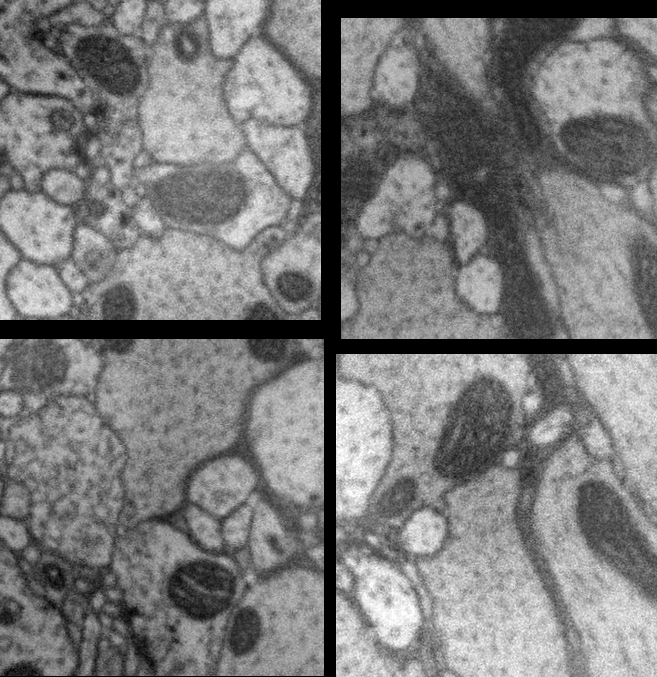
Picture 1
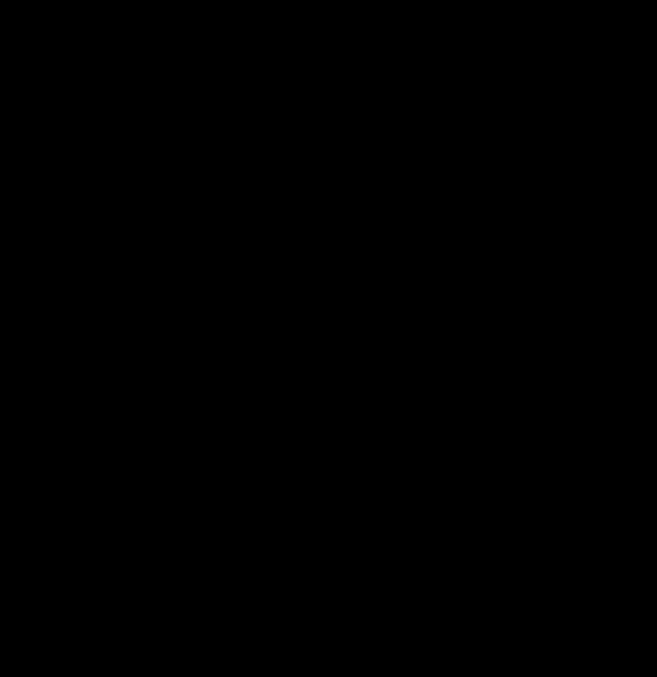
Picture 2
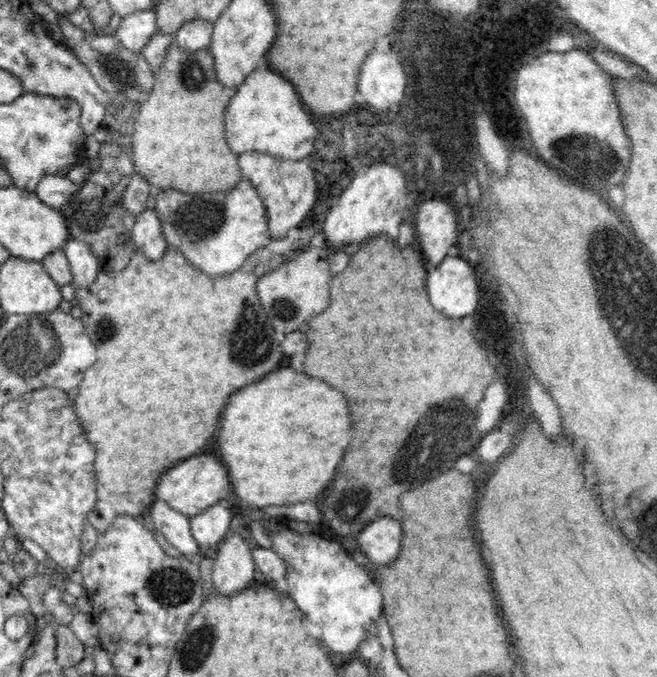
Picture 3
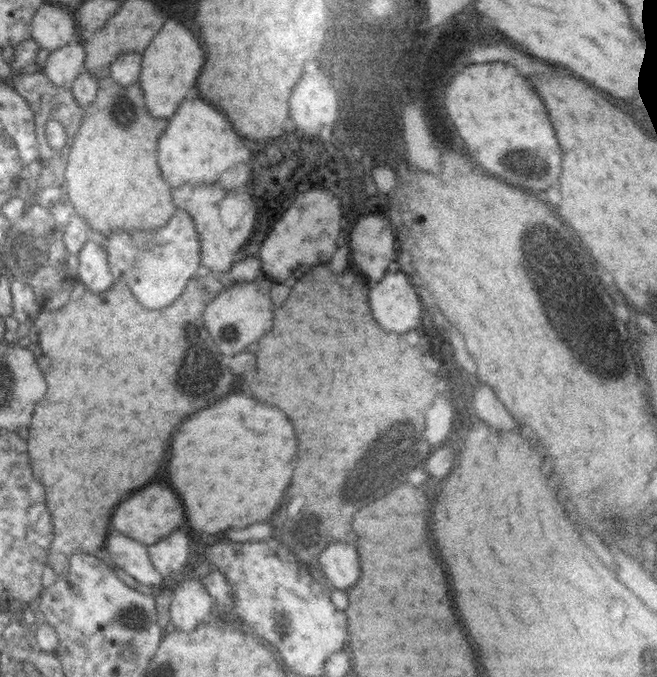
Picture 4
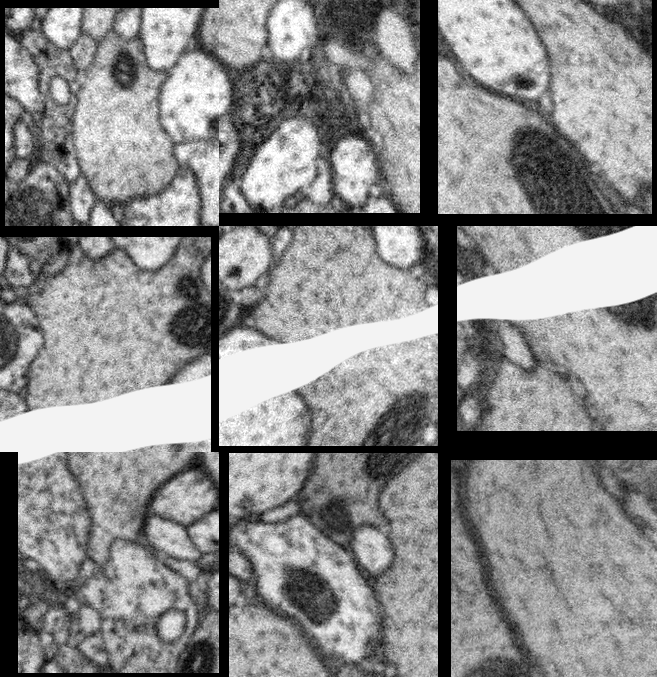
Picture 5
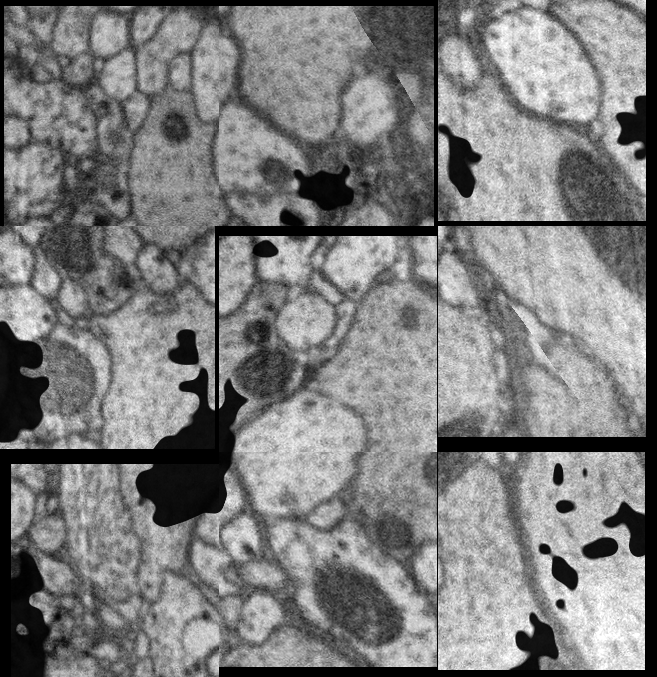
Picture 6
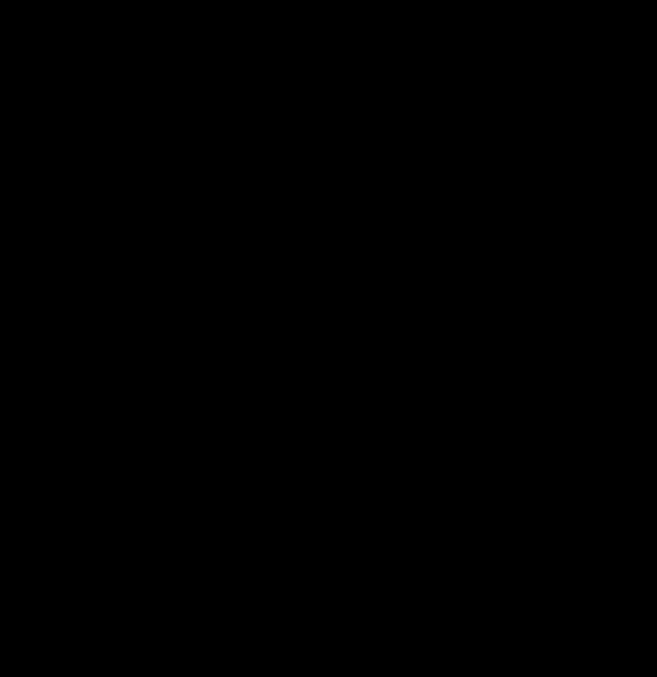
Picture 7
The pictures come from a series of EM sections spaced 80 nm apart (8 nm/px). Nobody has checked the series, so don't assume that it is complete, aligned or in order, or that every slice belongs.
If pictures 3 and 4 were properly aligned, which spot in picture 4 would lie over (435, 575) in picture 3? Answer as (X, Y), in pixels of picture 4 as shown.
(397, 589)

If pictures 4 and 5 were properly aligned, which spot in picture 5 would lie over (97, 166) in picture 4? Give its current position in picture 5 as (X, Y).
(104, 119)

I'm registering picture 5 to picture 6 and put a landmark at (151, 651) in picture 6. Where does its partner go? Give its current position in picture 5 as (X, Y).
(98, 622)

